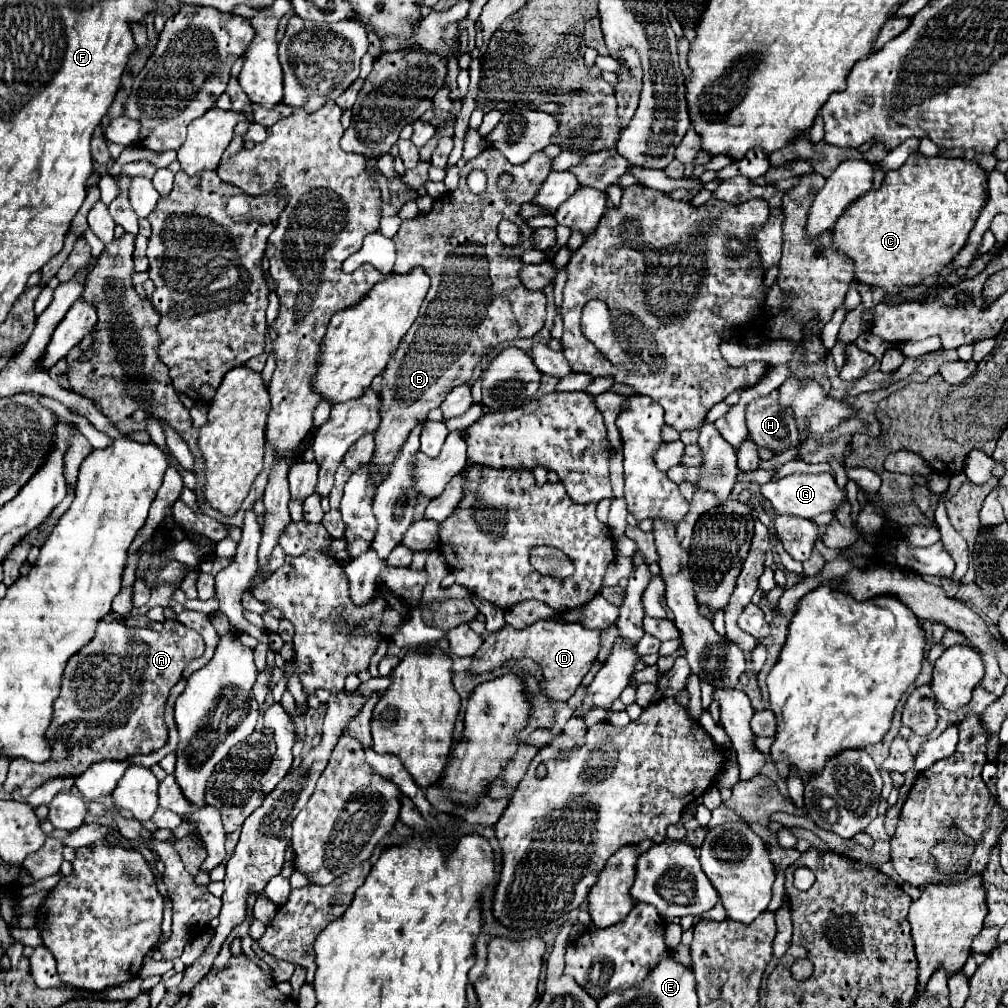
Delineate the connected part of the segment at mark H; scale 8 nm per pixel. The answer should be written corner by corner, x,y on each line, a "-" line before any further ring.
779,392
759,396
747,404
749,438
757,446
769,446
777,454
797,444
795,416
779,404

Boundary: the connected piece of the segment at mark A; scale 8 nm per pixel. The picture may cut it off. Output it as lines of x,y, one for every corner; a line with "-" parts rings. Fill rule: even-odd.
101,620
85,652
71,656
65,666
61,694
55,700
55,718
47,730
53,752
51,758
41,764
13,760
3,790
13,794
13,790
19,788
21,796
29,796
51,778
77,776
95,762
127,760
135,754
151,754
165,746
167,726
163,712
169,690
181,680
183,668
193,658
199,658
203,650
201,634
177,620
165,620
161,632
-
133,670
139,672
139,682
131,678
-
75,726
79,734
75,734

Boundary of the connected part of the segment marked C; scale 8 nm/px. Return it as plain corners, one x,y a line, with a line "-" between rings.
911,154
899,170
885,174
879,190
855,200
833,228
833,248
853,260
855,282
883,288
887,294
899,294
905,288
919,286
927,276
937,276
951,264
955,254
967,244
969,232
987,200
987,174
979,164
965,158
925,158

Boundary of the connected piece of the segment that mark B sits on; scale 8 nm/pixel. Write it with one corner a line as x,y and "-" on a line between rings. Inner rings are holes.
495,148
483,150
477,158
469,160
461,168
461,180
459,188
455,192
449,192
443,200
435,200
431,212
419,214
415,220
403,220
397,236
393,238
397,244
397,260
393,266
395,274
407,274
413,268
423,268
425,274
431,278
429,292
423,300
423,306
419,310
419,316
415,324
405,334
403,342
399,344
395,356
391,356
381,382
381,426
375,432
375,454
371,458
371,464
375,464
375,488
389,476
391,464
395,456
399,454
399,448
403,448
407,436
411,434
411,428
425,420
427,412
433,408
439,408
439,404
445,400
445,396
457,388
459,384
469,382
475,366
487,356
489,350
497,348
503,340
515,340
517,338
533,338
545,322
545,294
541,290
529,292
523,288
519,280
519,268
523,266
521,256
523,250
533,246
531,240
531,228
527,222
517,216
519,206
523,202
531,202
547,174
551,172
551,158
547,158
543,152
535,152
525,164
513,166
509,164
-
471,170
483,170
487,174
487,188
481,194
473,194
467,188
467,176
-
503,174
509,174
513,178
513,184
509,190
499,188
499,178
-
501,220
511,220
521,230
521,242
515,246
505,246
497,238
497,224

